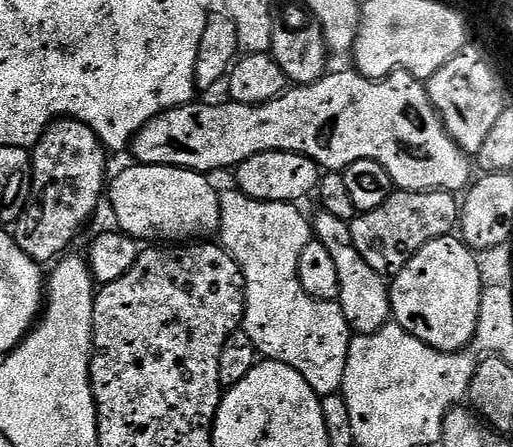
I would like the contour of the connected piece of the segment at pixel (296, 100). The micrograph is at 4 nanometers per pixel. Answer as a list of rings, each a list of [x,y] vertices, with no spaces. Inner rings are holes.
[[[332,71],[312,84],[300,84],[298,86],[288,87],[283,95],[264,104],[237,104],[234,102],[226,102],[227,104],[199,104],[199,102],[192,102],[181,105],[180,108],[170,109],[154,117],[136,133],[133,139],[133,151],[135,150],[134,159],[141,164],[164,164],[165,166],[173,166],[174,168],[188,168],[194,172],[204,174],[219,172],[222,168],[234,170],[238,168],[241,162],[253,158],[253,154],[265,154],[266,152],[292,152],[293,154],[308,156],[309,158],[313,158],[313,162],[317,162],[320,169],[323,170],[342,170],[349,167],[353,162],[372,160],[373,162],[381,162],[381,166],[385,166],[385,170],[389,170],[389,178],[393,178],[396,189],[404,192],[438,192],[442,190],[456,194],[462,193],[472,183],[471,164],[473,168],[473,160],[468,153],[459,149],[455,139],[448,134],[447,127],[444,126],[442,118],[437,114],[437,110],[429,98],[426,83],[418,80],[416,76],[410,76],[407,72],[394,72],[392,76],[387,76],[384,80],[371,80],[368,76],[360,76],[358,71],[350,71]]]

